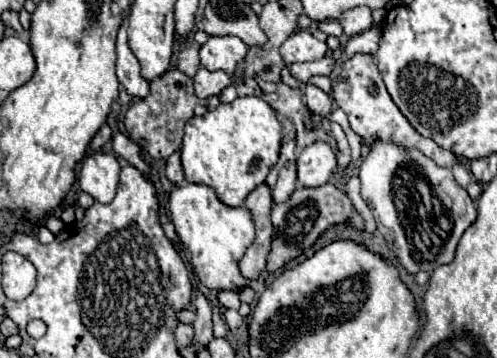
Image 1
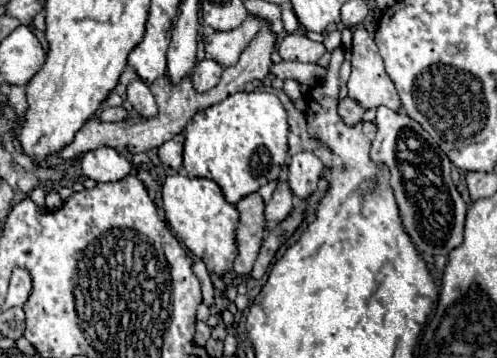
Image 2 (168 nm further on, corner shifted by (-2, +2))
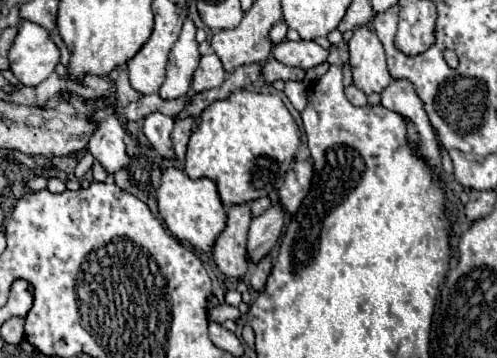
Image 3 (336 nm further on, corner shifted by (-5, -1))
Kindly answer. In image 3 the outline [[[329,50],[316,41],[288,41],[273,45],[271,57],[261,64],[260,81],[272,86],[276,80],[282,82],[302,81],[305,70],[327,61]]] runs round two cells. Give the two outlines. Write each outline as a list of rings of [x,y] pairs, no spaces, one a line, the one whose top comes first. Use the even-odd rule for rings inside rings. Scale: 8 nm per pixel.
[[[288,41],[273,45],[271,56],[280,63],[302,70],[319,66],[327,61],[329,50],[324,49],[316,41]]]
[[[273,56],[269,57],[262,66],[262,73],[260,81],[266,81],[268,86],[272,86],[276,80],[282,82],[287,81],[302,81],[305,78],[305,70],[297,67],[289,67],[274,59]]]

